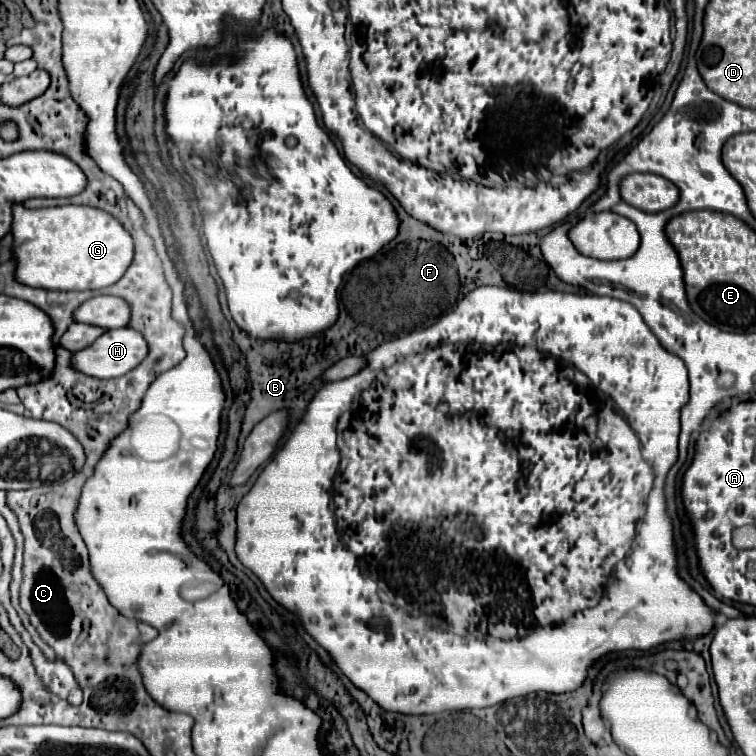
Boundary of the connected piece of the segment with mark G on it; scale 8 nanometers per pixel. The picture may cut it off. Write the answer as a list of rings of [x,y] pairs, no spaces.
[[[20,203],[12,205],[14,209],[14,253],[18,259],[16,277],[20,283],[30,287],[42,287],[52,291],[86,291],[86,289],[104,289],[114,285],[128,269],[134,259],[134,239],[132,235],[102,209],[88,205],[64,205],[48,209],[24,209]]]

